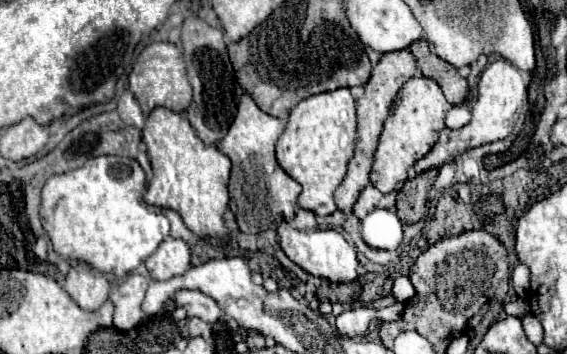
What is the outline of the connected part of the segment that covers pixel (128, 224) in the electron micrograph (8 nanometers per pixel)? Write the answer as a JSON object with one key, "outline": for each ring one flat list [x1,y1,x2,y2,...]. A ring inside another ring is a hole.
{"outline":[[98,156,86,166,48,178,42,188,42,226,62,258,88,262,104,274,126,276,170,234,170,220,138,200,140,164,124,156]]}

